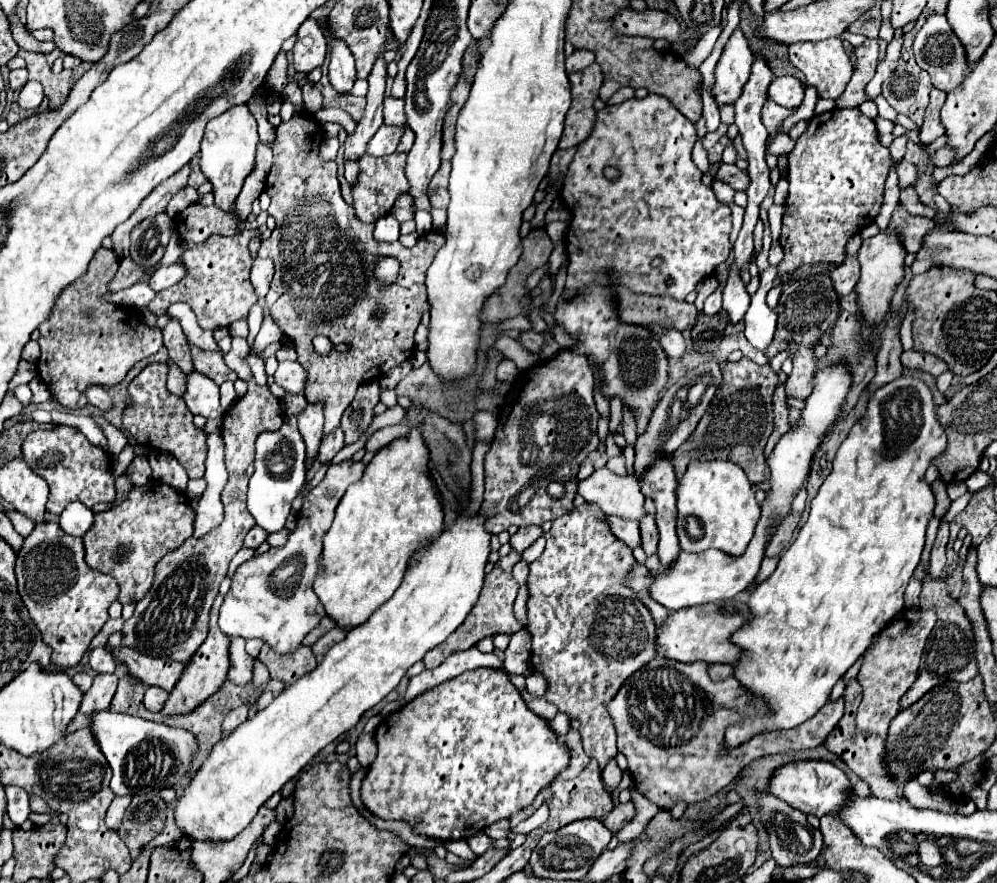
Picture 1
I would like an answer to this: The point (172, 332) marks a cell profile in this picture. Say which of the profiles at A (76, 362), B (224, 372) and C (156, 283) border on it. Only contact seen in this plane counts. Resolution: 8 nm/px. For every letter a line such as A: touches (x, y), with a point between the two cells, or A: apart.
A: touches (162, 338)
B: touches (191, 358)
C: apart

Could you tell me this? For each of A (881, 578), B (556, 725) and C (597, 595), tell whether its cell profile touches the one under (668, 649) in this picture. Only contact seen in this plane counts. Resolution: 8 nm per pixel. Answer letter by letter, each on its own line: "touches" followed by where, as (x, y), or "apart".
A: touches (737, 630)
B: apart
C: touches (654, 640)

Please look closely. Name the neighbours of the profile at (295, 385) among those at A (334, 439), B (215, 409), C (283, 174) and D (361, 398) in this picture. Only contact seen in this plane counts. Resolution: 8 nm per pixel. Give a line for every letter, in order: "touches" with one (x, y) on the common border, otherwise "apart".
A: apart
B: apart
C: touches (305, 374)
D: apart

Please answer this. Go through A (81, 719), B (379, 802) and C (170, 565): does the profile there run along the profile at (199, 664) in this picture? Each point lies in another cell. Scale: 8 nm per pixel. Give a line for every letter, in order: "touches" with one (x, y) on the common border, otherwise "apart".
A: apart
B: apart
C: touches (207, 632)

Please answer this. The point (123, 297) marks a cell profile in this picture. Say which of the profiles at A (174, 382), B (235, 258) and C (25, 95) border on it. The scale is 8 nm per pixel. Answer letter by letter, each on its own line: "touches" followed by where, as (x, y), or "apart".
A: apart
B: touches (152, 299)
C: apart

